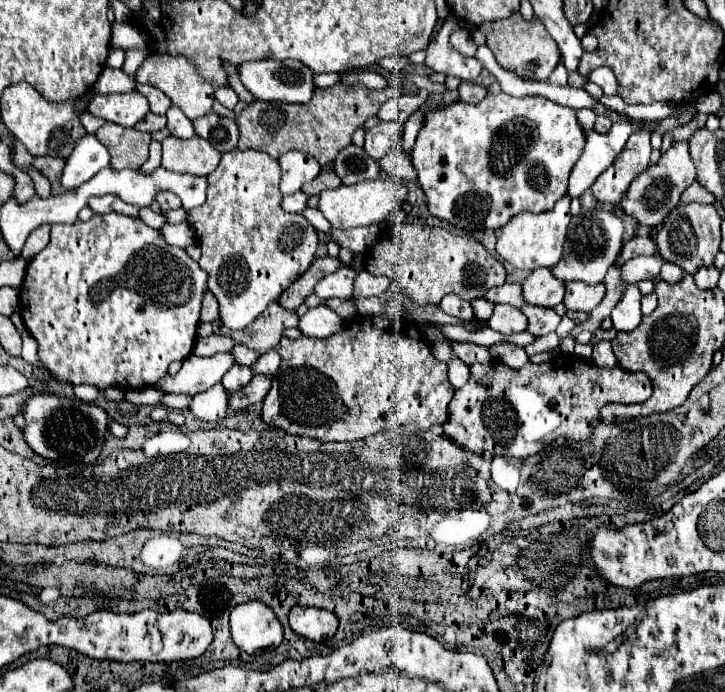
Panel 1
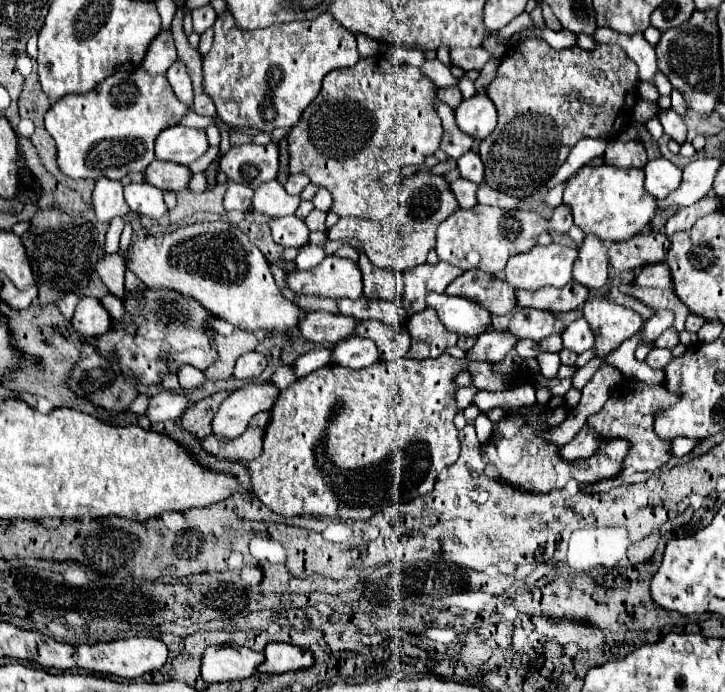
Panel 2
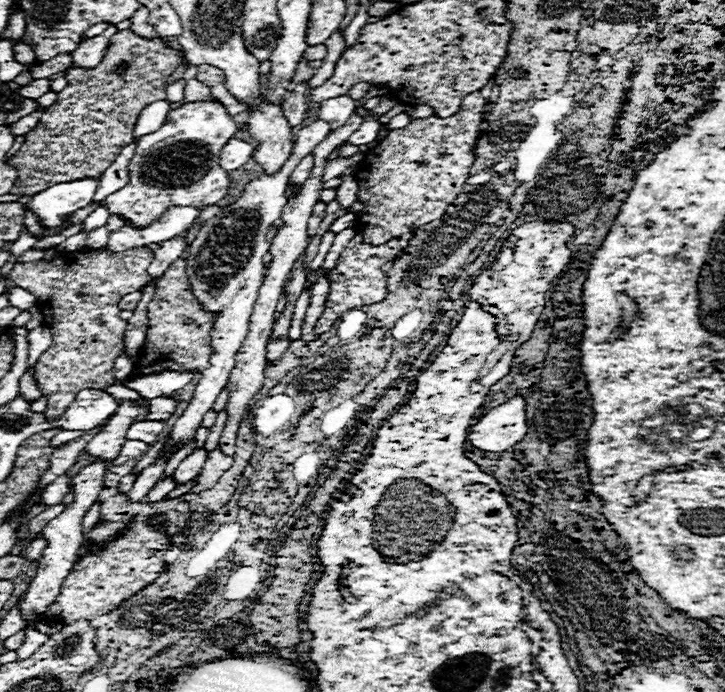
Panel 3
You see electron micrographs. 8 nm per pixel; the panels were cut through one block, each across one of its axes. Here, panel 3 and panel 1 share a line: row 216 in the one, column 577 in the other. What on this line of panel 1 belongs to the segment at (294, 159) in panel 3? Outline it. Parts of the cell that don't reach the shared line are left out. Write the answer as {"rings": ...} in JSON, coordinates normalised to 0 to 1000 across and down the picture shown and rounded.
{"rings":[[[822,301],[817,306],[800,306],[789,312],[778,350],[778,370],[761,387],[761,396],[775,408],[803,405],[808,410],[828,410],[836,399],[836,390],[850,379],[855,367],[858,338],[861,338],[861,324],[844,306]]]}

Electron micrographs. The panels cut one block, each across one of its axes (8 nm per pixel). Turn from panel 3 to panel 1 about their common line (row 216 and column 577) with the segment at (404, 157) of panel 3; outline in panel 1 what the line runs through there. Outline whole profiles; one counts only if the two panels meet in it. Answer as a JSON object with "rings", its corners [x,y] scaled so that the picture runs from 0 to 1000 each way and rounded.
{"rings":[[[770,514],[756,526],[728,523],[717,535],[687,523],[654,526],[648,549],[623,572],[612,624],[651,653],[726,662],[767,633],[808,636],[833,584],[888,581],[894,572],[899,572],[899,549],[891,538],[863,540],[858,532],[825,532],[794,514]]]}

